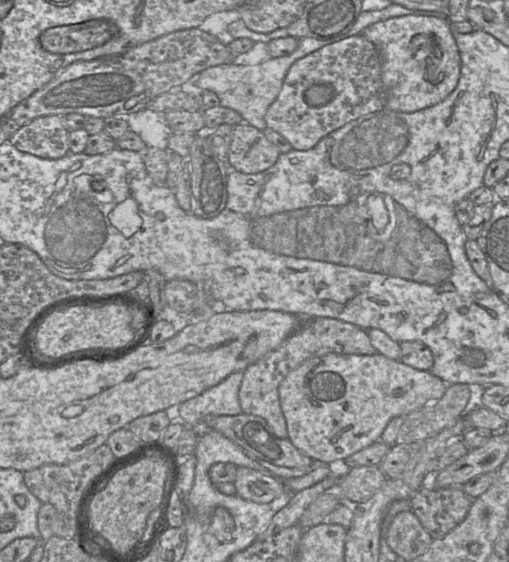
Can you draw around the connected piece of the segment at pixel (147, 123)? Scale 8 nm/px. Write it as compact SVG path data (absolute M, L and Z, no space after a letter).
M144 108L122 117L128 122L129 130L138 134L147 146L138 151L142 158L146 154L146 148L168 149L168 138L172 131L166 122L163 112Z

